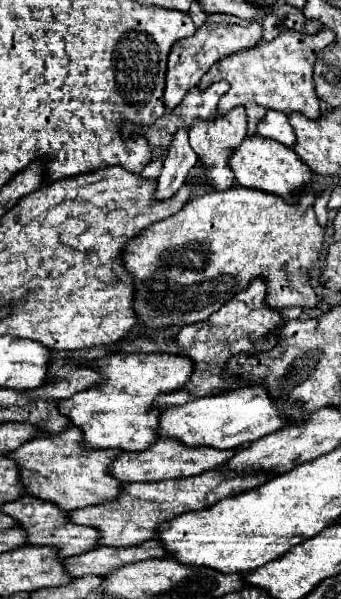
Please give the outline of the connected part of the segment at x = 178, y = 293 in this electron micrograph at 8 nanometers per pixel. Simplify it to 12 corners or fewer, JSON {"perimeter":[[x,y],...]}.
{"perimeter":[[233,186],[193,196],[125,246],[133,312],[197,324],[255,278],[271,308],[307,284],[325,230]]}

